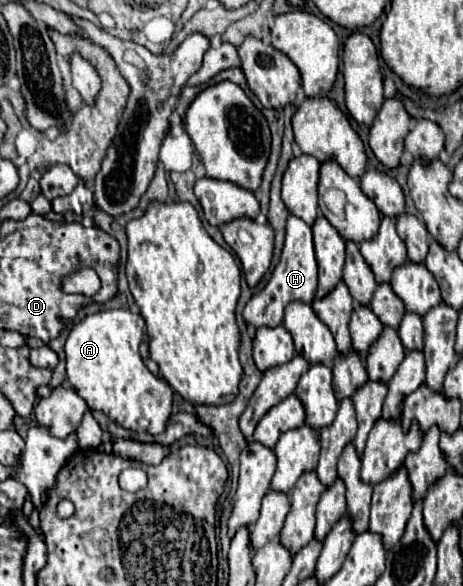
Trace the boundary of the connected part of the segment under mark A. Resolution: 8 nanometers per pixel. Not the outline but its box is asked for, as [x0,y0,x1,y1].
[63,308,173,434]

